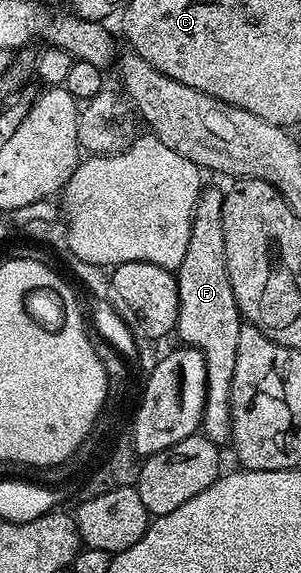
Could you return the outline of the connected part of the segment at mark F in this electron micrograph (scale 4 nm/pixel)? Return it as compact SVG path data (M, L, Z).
M206 184L195 203L195 215L191 219L191 239L187 242L187 255L175 271L179 287L179 315L175 337L182 346L199 350L205 357L207 367L207 395L205 413L201 416L201 429L204 436L218 443L231 438L231 379L235 375L235 355L239 347L239 331L243 324L241 313L235 303L231 279L227 275L227 243L223 243L223 203L226 190L217 185Z

